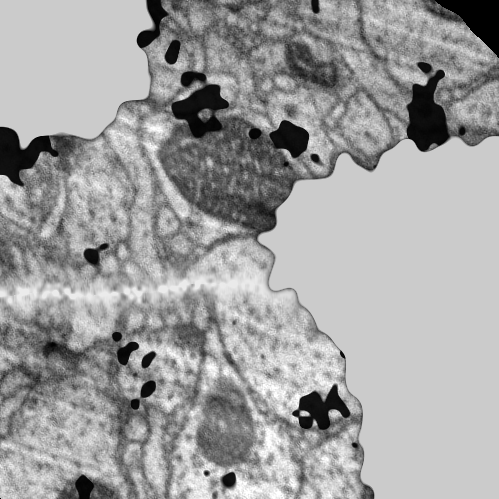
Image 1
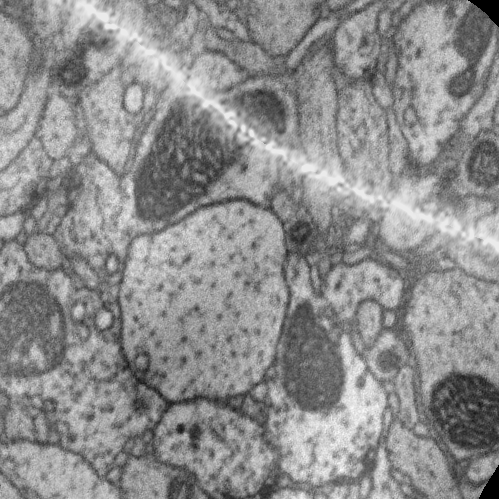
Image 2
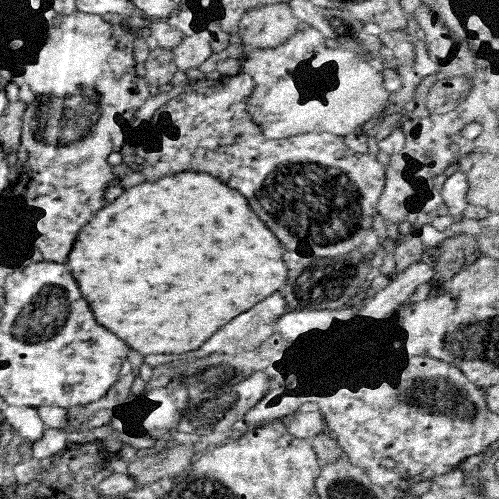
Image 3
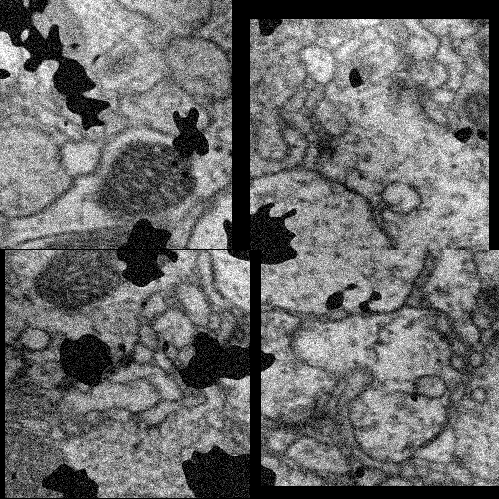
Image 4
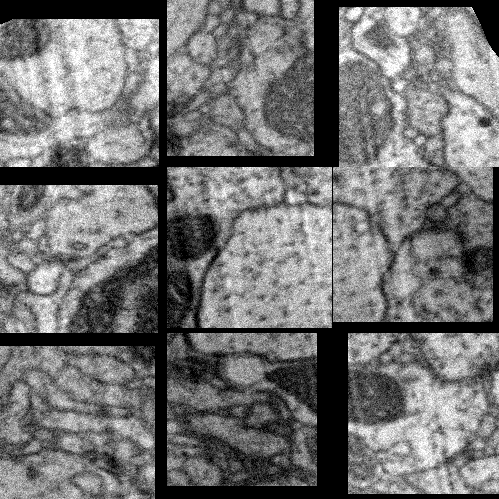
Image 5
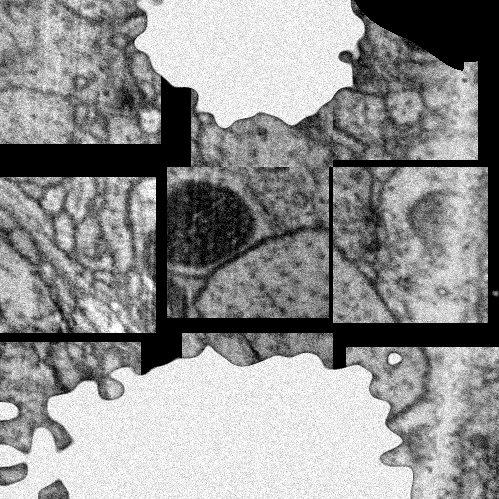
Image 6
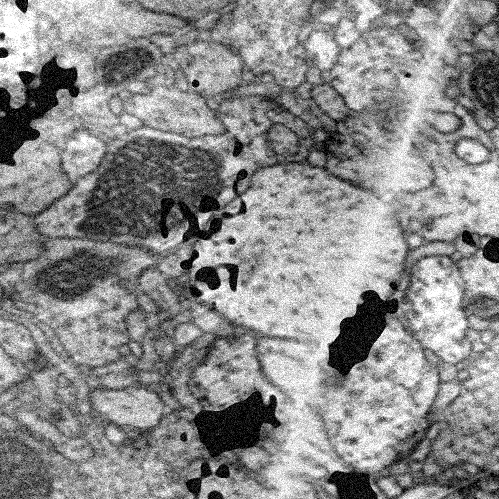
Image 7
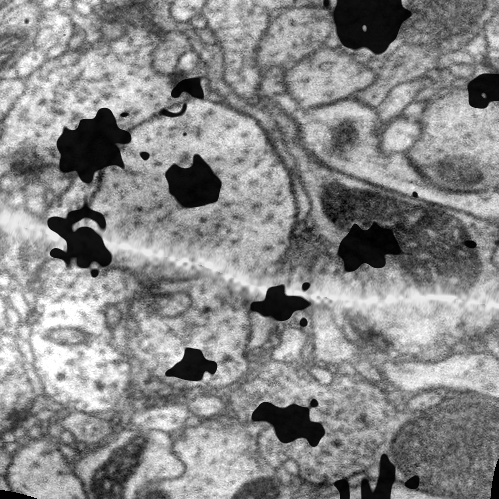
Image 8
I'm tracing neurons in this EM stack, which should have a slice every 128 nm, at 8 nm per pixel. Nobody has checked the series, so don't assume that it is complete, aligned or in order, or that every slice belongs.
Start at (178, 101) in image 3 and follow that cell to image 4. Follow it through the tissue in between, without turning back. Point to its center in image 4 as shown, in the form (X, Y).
(145, 176)

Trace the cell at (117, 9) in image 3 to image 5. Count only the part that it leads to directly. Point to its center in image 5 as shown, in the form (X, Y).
(265, 0)

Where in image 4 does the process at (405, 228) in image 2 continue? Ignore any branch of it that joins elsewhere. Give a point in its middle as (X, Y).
(140, 396)

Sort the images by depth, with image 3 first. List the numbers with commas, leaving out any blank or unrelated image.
3, 6, 5, 2, 1, 7, 4, 8

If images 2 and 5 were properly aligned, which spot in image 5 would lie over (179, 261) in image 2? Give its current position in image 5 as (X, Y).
(257, 260)

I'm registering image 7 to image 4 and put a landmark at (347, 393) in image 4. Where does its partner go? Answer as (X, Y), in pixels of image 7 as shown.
(323, 397)

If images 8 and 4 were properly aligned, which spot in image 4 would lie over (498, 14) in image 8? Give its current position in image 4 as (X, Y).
(4, 39)

